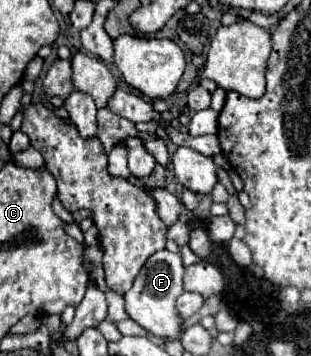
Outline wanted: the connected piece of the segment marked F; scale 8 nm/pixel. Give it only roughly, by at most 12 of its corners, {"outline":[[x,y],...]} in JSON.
{"outline":[[154,252],[124,294],[126,314],[180,338],[180,254]]}

